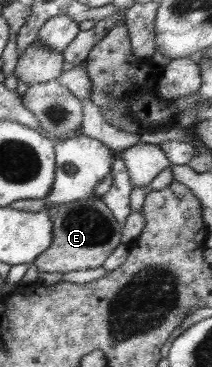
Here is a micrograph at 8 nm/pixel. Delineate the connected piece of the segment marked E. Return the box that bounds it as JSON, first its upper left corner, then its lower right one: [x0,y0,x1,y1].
[34,196,123,273]

